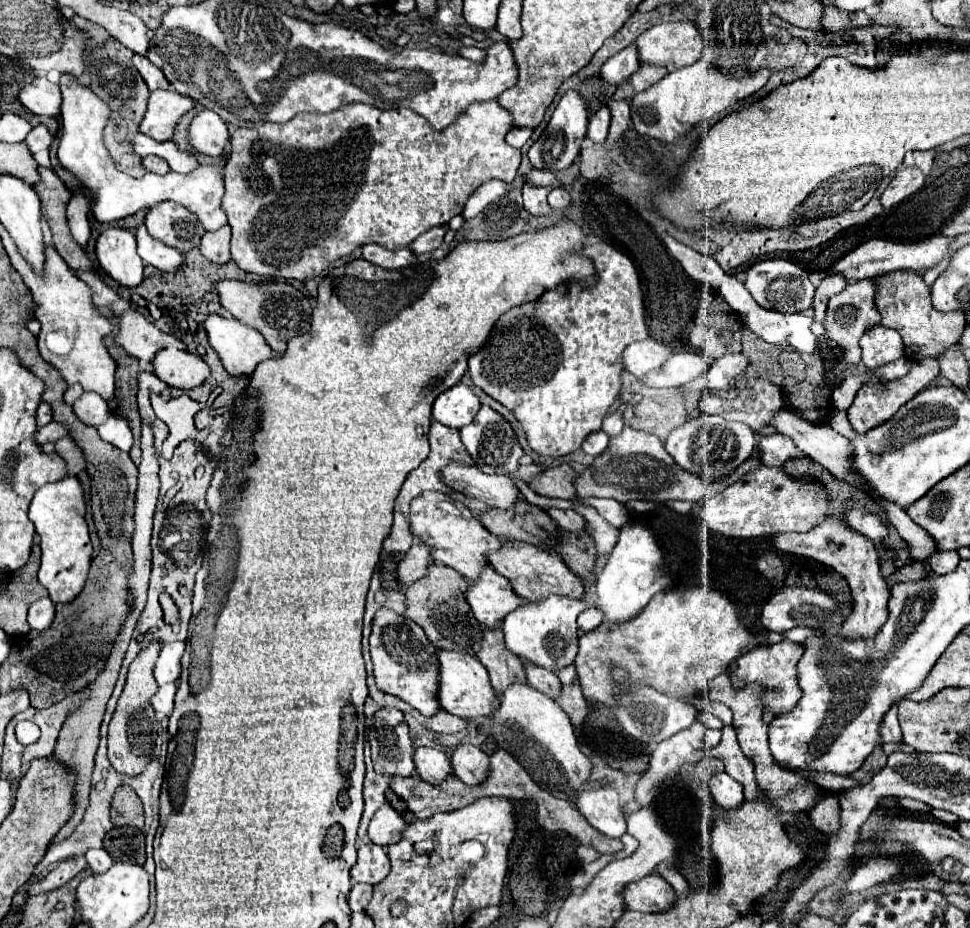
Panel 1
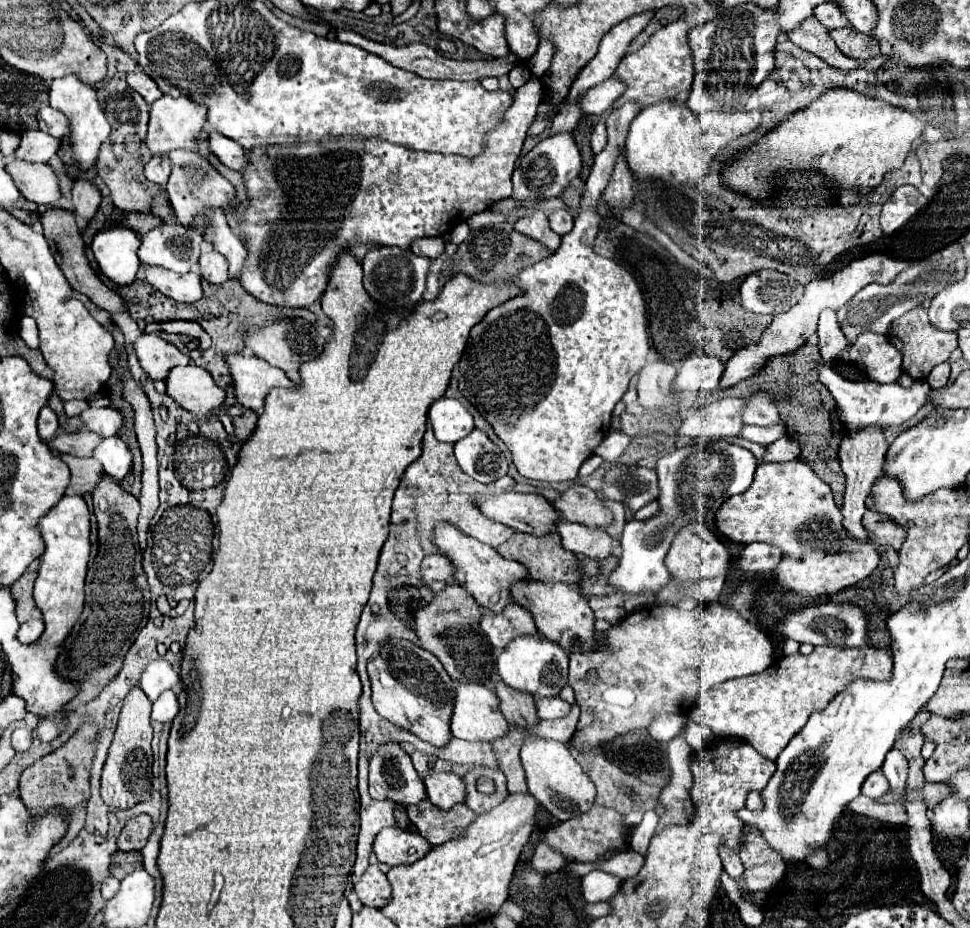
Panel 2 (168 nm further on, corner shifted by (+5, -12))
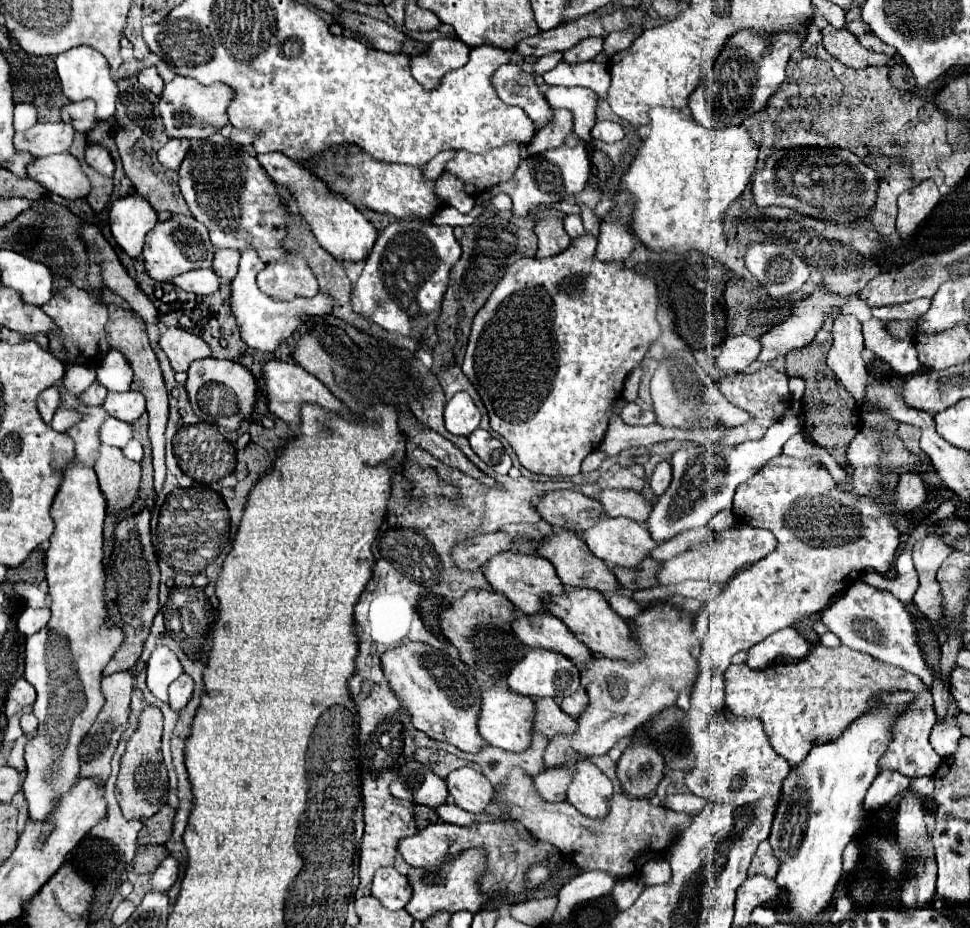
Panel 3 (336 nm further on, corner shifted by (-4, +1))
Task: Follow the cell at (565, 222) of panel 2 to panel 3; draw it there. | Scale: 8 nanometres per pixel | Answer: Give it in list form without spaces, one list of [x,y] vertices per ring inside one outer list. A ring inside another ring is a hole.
[[[573,214],[565,216],[565,232],[569,234],[569,238],[571,238],[571,240],[575,240],[575,238],[583,236],[583,234],[585,234],[585,230],[583,230],[581,218],[579,218],[579,216],[573,216]]]

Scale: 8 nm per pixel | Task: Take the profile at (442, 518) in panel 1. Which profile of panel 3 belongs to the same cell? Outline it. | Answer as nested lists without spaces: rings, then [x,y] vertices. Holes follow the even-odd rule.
[[[503,552],[495,558],[491,558],[491,562],[487,562],[483,568],[485,578],[489,580],[489,584],[493,586],[495,592],[505,594],[513,606],[525,614],[545,614],[545,604],[543,600],[547,596],[559,596],[565,592],[565,586],[561,584],[553,564],[541,556],[523,556],[517,552]]]

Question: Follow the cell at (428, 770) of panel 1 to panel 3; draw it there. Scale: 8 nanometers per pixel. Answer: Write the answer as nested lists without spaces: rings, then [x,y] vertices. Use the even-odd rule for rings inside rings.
[[[463,766],[451,772],[445,782],[449,786],[453,804],[471,814],[485,812],[487,806],[493,802],[493,784],[475,768]]]

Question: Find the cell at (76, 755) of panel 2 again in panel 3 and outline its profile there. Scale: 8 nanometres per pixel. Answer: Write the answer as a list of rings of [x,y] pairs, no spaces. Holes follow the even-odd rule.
[[[131,670],[115,672],[103,678],[103,694],[105,694],[105,706],[91,726],[85,742],[83,742],[83,766],[81,766],[81,778],[99,778],[107,780],[111,774],[111,758],[117,750],[117,744],[123,736],[123,732],[129,726],[129,714],[131,714],[131,692],[135,690],[135,676]]]

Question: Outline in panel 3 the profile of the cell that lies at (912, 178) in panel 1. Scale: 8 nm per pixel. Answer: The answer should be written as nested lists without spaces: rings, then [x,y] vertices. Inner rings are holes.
[[[925,180],[919,186],[903,192],[899,196],[897,232],[901,236],[913,236],[917,226],[933,212],[939,200],[941,200],[941,194],[933,180]]]

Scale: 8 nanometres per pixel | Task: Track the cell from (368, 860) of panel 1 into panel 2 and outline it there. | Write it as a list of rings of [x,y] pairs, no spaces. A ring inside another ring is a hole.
[[[370,865],[364,875],[354,883],[358,899],[366,907],[384,907],[390,901],[390,883],[378,865]]]

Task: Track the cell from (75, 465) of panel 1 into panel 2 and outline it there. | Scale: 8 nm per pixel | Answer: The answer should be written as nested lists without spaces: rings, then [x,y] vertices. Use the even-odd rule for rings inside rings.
[[[60,455],[60,457],[72,473],[72,479],[70,479],[70,485],[68,485],[66,493],[68,495],[90,493],[94,489],[94,485],[98,483],[98,479],[102,477],[102,473],[104,473],[102,465],[92,457],[88,457],[88,459],[74,457],[74,455]]]

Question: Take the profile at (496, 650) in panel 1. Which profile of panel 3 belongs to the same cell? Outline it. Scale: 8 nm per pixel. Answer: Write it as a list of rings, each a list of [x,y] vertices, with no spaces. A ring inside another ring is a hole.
[[[535,698],[537,716],[535,730],[545,738],[555,738],[559,734],[573,734],[577,730],[577,722],[565,714],[553,698]]]

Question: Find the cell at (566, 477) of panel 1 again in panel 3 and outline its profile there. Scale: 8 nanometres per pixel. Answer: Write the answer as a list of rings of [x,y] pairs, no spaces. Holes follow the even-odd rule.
[[[603,490],[597,500],[605,506],[607,516],[623,516],[635,522],[645,522],[653,510],[653,504],[639,492],[633,490]]]

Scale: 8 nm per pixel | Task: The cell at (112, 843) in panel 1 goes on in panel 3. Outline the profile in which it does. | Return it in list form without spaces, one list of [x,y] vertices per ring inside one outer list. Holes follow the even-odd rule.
[[[139,846],[137,856],[133,860],[133,872],[135,874],[147,874],[159,866],[163,858],[167,858],[169,852],[165,846]]]

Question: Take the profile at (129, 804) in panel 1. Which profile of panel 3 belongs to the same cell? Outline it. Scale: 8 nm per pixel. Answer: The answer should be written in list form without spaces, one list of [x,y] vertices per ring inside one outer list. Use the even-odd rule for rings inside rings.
[[[169,804],[161,806],[155,818],[147,820],[139,832],[139,844],[165,844],[171,838],[171,826],[175,818],[175,808]]]

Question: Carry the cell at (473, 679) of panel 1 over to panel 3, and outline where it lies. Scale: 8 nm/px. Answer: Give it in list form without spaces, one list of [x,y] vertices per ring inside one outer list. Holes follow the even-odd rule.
[[[485,686],[483,692],[483,706],[479,716],[479,734],[497,748],[509,752],[523,752],[531,746],[533,736],[533,718],[535,718],[535,702],[531,698],[523,698],[511,694],[511,690],[501,690],[499,686]]]

